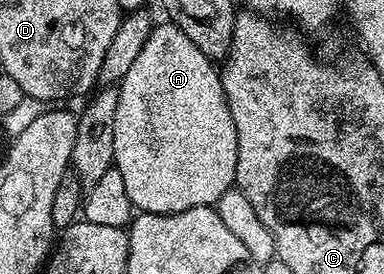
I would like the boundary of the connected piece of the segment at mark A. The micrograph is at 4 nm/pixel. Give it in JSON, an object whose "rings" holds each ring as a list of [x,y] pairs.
{"rings":[[[164,23],[156,24],[151,30],[149,39],[145,39],[145,47],[141,47],[137,59],[133,59],[133,67],[129,67],[129,75],[125,75],[117,85],[119,98],[117,99],[117,123],[113,131],[113,155],[115,163],[113,168],[121,171],[121,179],[127,188],[132,206],[139,213],[176,213],[177,211],[189,211],[189,207],[201,207],[202,205],[214,206],[215,202],[225,195],[235,185],[235,172],[237,171],[237,127],[233,127],[233,115],[227,106],[227,96],[223,90],[223,79],[216,62],[210,61],[189,40],[189,35],[181,31],[175,25]]]}

